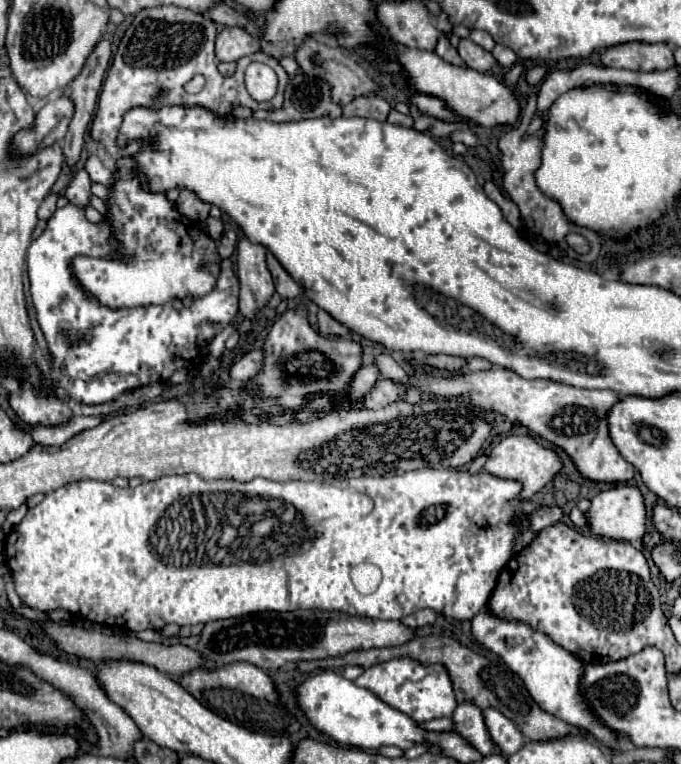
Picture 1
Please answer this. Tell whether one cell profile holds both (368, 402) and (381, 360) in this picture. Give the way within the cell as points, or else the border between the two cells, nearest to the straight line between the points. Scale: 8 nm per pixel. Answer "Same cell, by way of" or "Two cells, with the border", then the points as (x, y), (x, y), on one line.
Two cells, with the border (381, 377), (387, 379), (387, 381), (392, 381), (396, 384), (408, 386)

